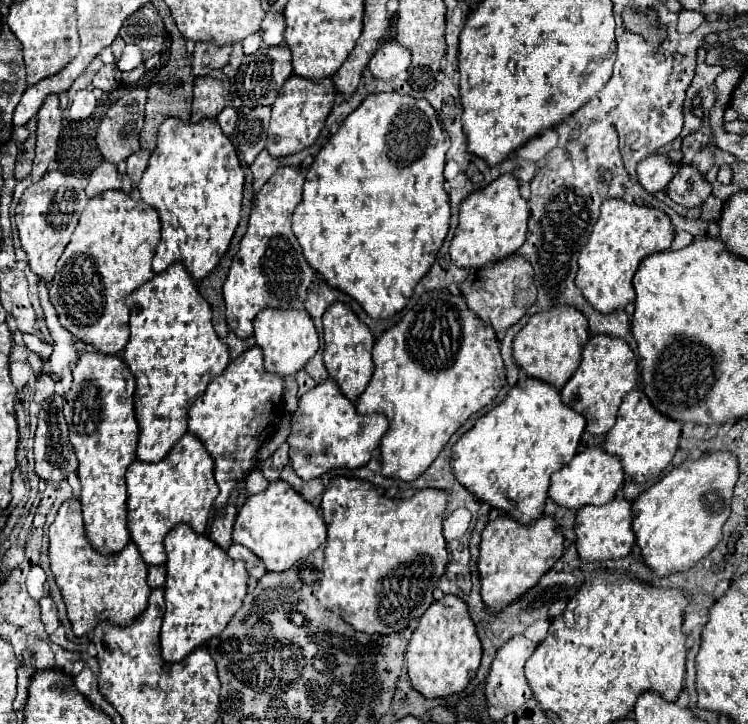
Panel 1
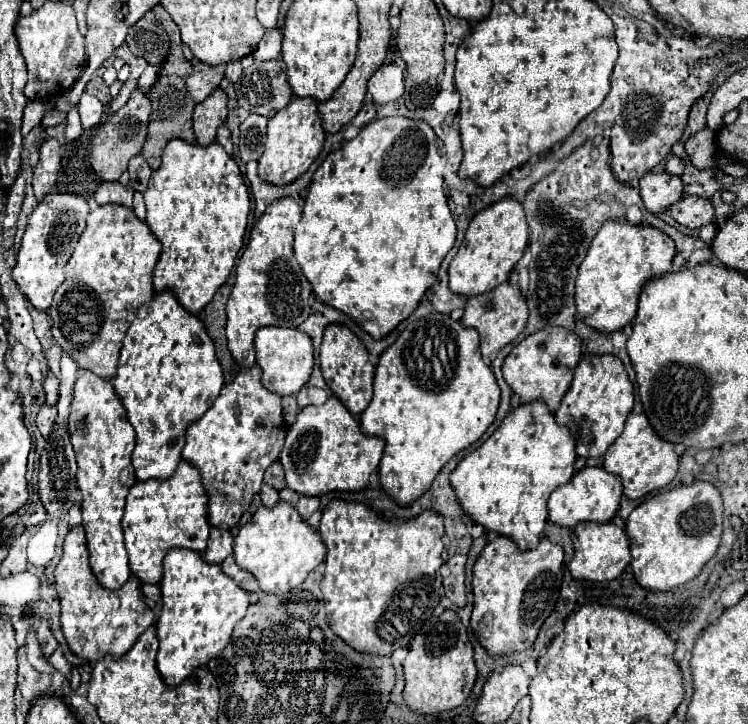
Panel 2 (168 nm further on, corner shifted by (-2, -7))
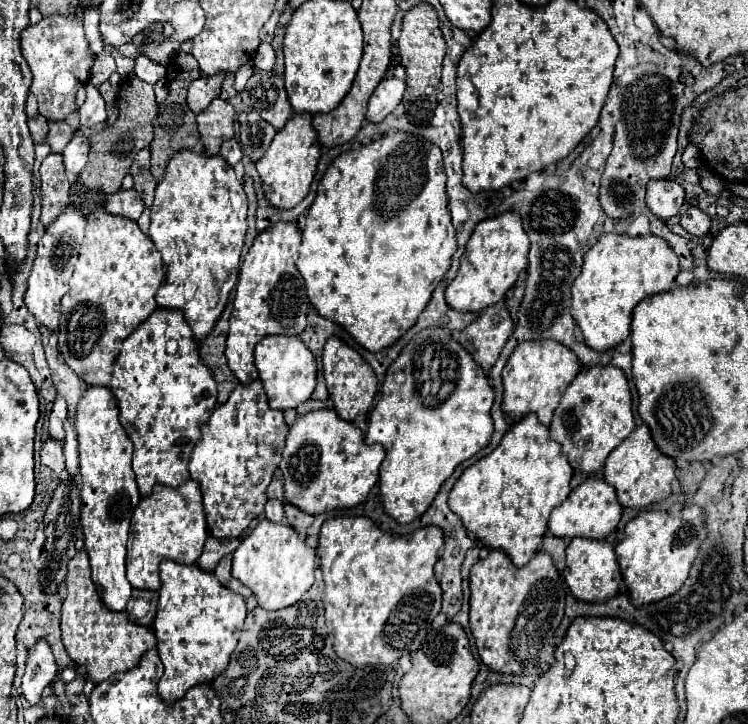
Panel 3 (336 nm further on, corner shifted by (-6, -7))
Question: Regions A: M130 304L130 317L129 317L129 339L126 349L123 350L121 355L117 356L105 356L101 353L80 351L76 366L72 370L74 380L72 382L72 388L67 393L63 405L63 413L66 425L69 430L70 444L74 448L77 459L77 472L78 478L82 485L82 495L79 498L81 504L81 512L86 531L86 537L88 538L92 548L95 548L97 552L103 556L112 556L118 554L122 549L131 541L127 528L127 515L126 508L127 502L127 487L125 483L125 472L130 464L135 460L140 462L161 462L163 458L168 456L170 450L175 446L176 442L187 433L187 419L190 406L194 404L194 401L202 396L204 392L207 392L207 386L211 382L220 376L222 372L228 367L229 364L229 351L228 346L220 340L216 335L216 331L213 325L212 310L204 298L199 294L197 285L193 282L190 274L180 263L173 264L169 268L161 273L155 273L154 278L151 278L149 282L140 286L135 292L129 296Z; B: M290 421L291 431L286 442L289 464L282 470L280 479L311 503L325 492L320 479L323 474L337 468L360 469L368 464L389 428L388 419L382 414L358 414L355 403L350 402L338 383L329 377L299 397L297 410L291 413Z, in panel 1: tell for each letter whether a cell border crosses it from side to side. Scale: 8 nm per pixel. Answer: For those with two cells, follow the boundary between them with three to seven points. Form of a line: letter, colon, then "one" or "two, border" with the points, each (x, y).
A: two, border (120, 356), (135, 384), (132, 396), (138, 426), (136, 459)
B: two, border (289, 462), (293, 471), (304, 481), (314, 478), (319, 479)

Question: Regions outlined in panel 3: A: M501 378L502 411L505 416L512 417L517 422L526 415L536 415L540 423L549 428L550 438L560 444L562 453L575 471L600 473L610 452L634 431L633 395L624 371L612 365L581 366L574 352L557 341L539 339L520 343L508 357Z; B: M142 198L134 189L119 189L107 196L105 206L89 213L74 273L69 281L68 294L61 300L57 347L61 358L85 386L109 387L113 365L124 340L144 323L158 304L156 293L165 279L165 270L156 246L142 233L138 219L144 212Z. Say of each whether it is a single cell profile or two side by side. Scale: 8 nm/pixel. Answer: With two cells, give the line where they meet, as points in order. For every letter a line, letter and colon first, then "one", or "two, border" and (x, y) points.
A: two, border (583, 366), (565, 388), (558, 405), (553, 410), (549, 427)
B: two, border (104, 207), (111, 214), (132, 218), (136, 222)

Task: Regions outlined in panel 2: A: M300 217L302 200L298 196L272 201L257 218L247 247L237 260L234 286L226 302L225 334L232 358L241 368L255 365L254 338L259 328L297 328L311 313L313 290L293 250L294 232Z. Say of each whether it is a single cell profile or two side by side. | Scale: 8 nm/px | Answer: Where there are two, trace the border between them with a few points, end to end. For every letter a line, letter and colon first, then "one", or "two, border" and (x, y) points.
A: one

